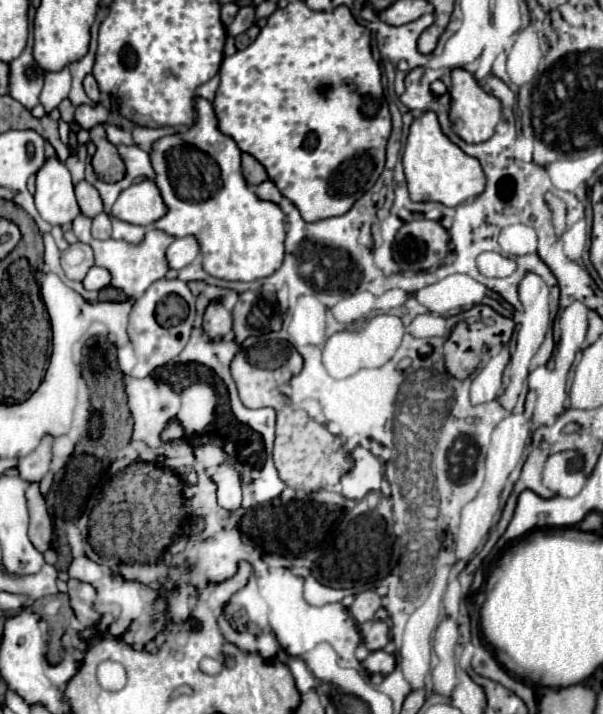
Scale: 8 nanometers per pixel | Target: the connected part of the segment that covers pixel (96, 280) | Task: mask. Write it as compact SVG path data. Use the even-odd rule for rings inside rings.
M92 266L90 272L88 272L86 278L84 278L86 290L102 290L102 288L106 288L108 284L110 284L110 274L108 274L108 270L104 270L104 268L100 268L100 266Z

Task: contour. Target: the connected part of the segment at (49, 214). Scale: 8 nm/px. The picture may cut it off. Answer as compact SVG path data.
M48 158L36 174L34 198L40 216L52 226L70 224L80 214L70 172L58 158Z

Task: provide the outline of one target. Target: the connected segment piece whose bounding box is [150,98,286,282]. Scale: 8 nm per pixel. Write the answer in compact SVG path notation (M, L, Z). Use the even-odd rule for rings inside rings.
M196 98L196 124L186 132L164 136L158 140L150 152L152 166L156 170L156 184L164 202L168 204L168 214L160 218L154 226L180 238L180 236L196 236L202 250L204 270L222 280L242 280L252 282L260 278L272 276L284 260L284 212L274 202L264 202L256 198L252 186L244 182L240 168L240 148L232 138L220 132L218 118L212 104L204 98Z

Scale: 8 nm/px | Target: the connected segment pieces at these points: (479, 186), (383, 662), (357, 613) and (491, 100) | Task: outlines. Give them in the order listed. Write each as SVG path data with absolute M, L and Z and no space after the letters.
M424 112L410 126L406 150L402 156L408 192L414 202L440 202L444 206L458 206L484 192L486 176L476 158L464 154L440 128L434 112Z
M374 650L370 652L370 656L364 660L364 668L374 674L390 674L396 666L396 656L394 654L386 654L384 650Z
M366 590L356 596L354 604L350 606L350 614L356 618L358 624L364 624L364 622L374 620L376 610L380 606L382 606L382 598L374 590Z
M454 68L452 70L452 88L450 88L450 96L452 96L452 102L450 102L450 120L452 120L452 128L454 132L470 142L470 144L476 144L476 142L486 142L492 134L494 134L494 128L502 116L502 104L496 96L488 94L478 82L476 78L464 70L464 68Z

